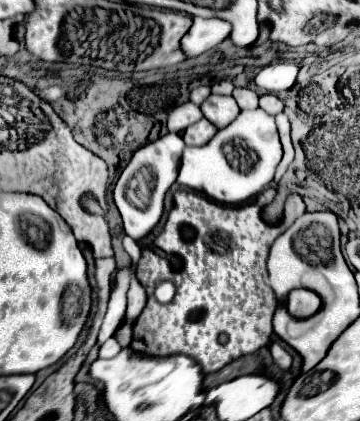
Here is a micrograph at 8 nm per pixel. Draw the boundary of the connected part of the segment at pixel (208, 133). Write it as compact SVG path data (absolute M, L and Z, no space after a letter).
M201 118L199 122L191 124L183 132L183 140L185 140L187 146L203 146L203 144L207 144L215 136L215 132L217 132L217 128L209 120Z

